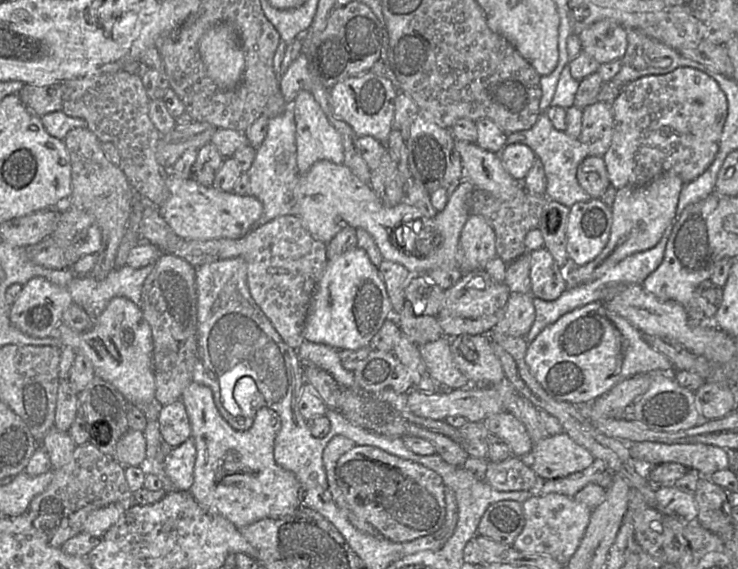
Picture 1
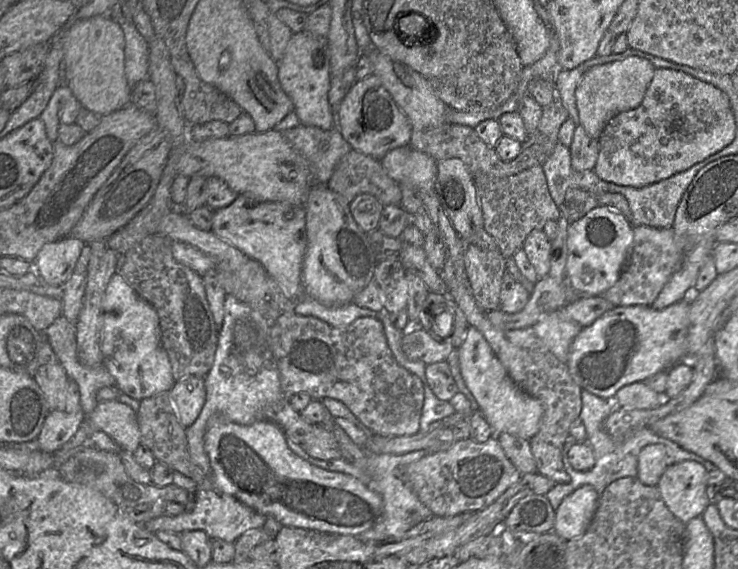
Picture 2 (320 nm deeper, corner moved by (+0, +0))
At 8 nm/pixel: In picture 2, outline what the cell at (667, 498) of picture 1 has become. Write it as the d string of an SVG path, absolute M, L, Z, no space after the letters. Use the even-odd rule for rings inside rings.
M686 460L669 465L658 481L665 505L684 525L701 516L709 504L707 473L703 465Z

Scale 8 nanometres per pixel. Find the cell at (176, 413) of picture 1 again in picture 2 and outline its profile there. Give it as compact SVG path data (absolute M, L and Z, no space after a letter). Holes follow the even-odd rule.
M187 376L169 391L181 424L188 428L199 416L206 400L205 377Z

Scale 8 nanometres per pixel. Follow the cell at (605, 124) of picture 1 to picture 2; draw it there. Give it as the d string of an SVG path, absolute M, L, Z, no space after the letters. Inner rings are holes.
M582 125L577 126L570 145L571 166L577 172L593 170L599 156L599 140L589 136Z

